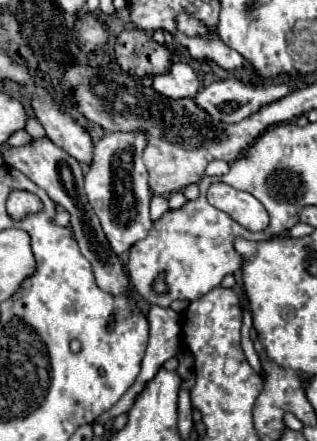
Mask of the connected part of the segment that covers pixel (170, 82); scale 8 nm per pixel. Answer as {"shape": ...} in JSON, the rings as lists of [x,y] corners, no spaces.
{"shape":[[[173,63],[169,73],[153,77],[153,89],[171,99],[195,97],[201,87],[197,73],[187,63]]]}

